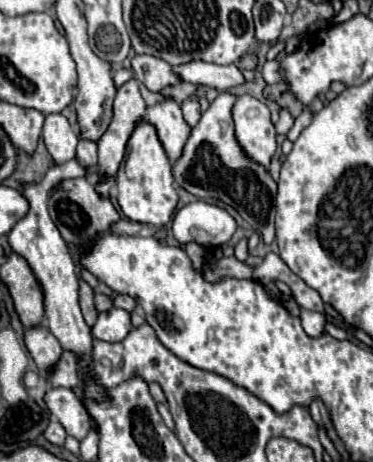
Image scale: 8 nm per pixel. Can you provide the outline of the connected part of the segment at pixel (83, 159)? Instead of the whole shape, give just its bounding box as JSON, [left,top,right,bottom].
[76,139,98,173]

